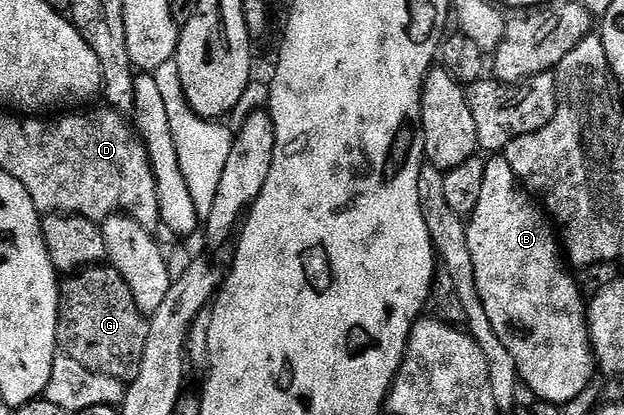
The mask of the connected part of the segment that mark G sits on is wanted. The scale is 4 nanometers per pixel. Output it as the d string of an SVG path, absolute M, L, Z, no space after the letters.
M96 264L93 268L84 268L81 272L67 275L61 281L58 293L58 346L65 355L80 362L80 366L108 378L133 382L140 374L149 333L147 313L138 309L136 298L132 298L132 290L128 290L128 282L124 282L113 266Z

